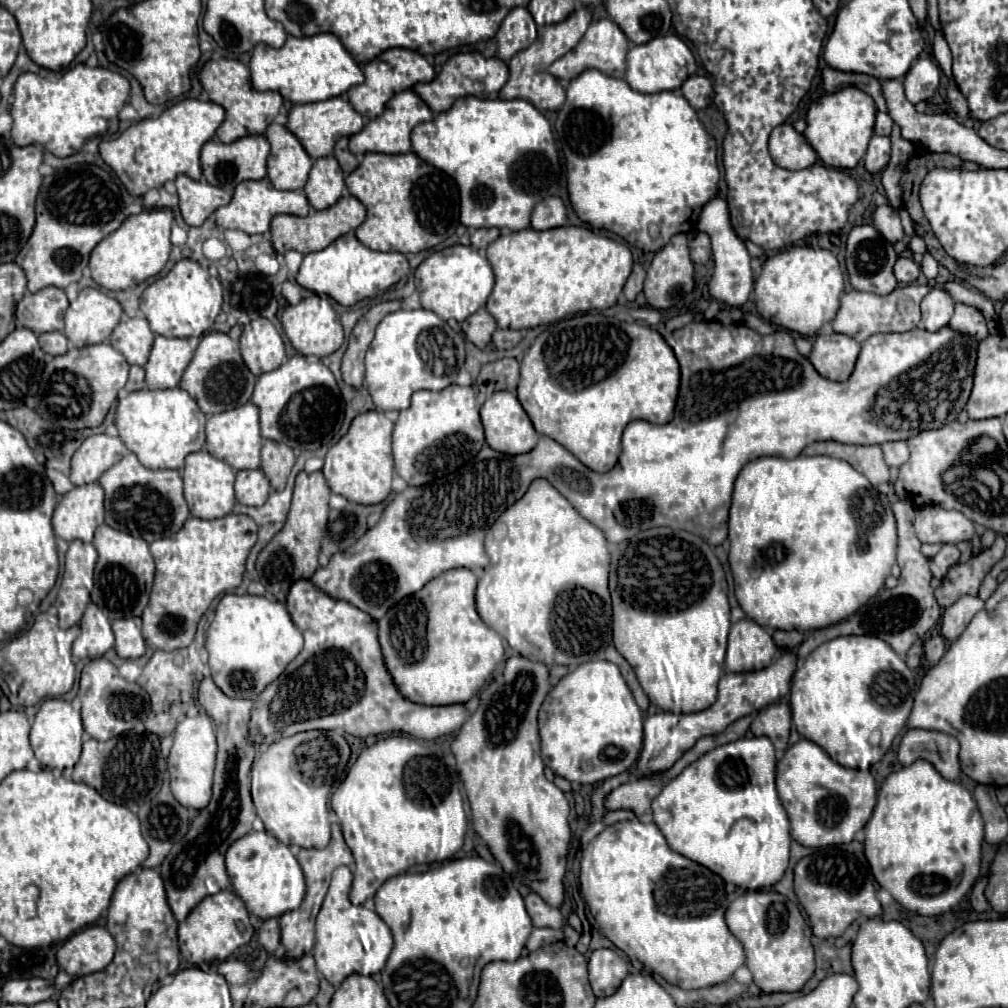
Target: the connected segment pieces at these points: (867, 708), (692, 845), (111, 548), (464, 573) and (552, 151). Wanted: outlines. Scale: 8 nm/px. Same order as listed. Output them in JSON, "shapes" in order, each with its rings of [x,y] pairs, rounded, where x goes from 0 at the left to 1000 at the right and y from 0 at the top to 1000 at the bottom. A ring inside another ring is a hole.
{"shapes":[[[[834,631],[809,643],[789,665],[785,677],[785,706],[791,726],[813,738],[828,756],[840,762],[862,763],[896,724],[908,692],[908,669],[886,643],[870,631]]],[[[747,730],[707,742],[682,760],[672,772],[664,774],[656,788],[648,794],[648,813],[658,825],[662,837],[670,845],[705,861],[717,873],[727,875],[733,881],[751,883],[771,877],[783,857],[785,829],[781,808],[769,784],[769,756],[769,742],[765,734],[759,730]]],[[[106,520],[94,526],[92,542],[98,548],[94,560],[94,583],[90,595],[112,615],[112,613],[136,613],[142,609],[152,579],[154,560],[148,548],[148,540],[142,534],[132,534],[126,528],[118,528]]],[[[449,563],[408,589],[408,597],[406,593],[396,597],[374,615],[380,657],[400,692],[422,700],[459,698],[475,688],[491,661],[501,653],[497,631],[471,605],[471,583],[473,571],[467,565]]],[[[461,95],[451,99],[451,103],[443,109],[434,113],[430,119],[414,123],[408,131],[408,149],[418,157],[424,159],[424,163],[432,163],[432,167],[439,167],[439,171],[443,171],[453,183],[455,183],[455,198],[457,198],[457,206],[455,206],[455,220],[463,226],[505,226],[505,228],[521,228],[525,224],[527,218],[527,208],[529,204],[545,194],[553,194],[555,192],[555,179],[557,179],[557,161],[555,161],[555,149],[551,145],[549,133],[547,133],[547,125],[543,121],[543,117],[525,101],[521,99],[477,99],[473,95]]]]}

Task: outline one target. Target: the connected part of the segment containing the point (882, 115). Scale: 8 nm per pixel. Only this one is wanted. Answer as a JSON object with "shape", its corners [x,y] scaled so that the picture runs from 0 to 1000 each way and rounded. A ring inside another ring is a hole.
{"shape":[[[870,111],[870,119],[868,119],[868,133],[874,133],[874,135],[882,135],[884,133],[884,125],[886,125],[886,119],[880,111]]]}

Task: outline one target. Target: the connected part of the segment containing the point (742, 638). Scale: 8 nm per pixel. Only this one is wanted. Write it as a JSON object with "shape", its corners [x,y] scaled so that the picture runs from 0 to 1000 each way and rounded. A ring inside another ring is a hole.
{"shape":[[[745,613],[729,617],[723,625],[719,667],[747,667],[761,663],[771,649],[767,633]]]}

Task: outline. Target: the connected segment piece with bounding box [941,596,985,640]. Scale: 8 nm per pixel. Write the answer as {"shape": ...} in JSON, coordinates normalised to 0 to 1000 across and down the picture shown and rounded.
{"shape":[[[953,591],[943,603],[938,603],[934,613],[934,627],[939,635],[947,635],[959,623],[963,613],[975,605],[977,597],[971,591]]]}

